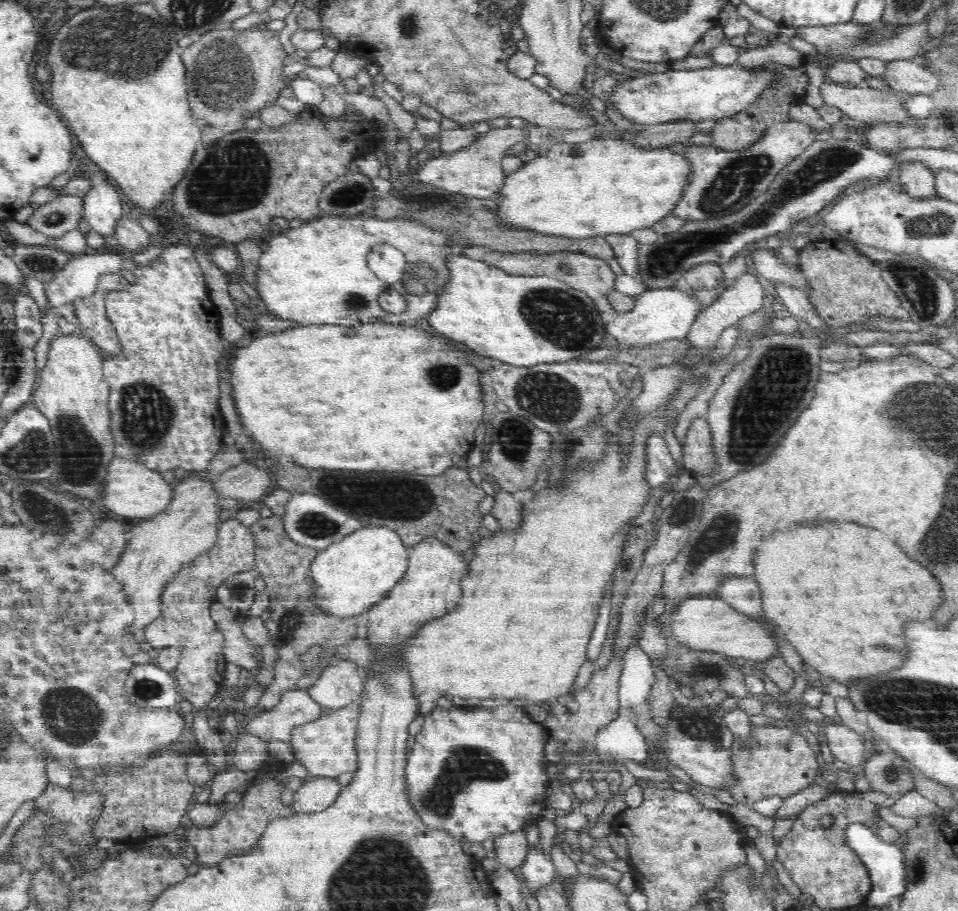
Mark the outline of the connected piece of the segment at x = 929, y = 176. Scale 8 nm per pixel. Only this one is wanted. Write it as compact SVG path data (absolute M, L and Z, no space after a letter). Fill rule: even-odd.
M906 164L899 170L899 183L902 190L916 198L931 197L934 189L935 174L922 164Z

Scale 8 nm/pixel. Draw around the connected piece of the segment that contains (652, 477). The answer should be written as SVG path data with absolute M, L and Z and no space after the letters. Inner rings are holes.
M654 435L648 438L648 457L646 479L652 485L652 488L665 483L671 476L678 472L676 462L672 459L666 442L660 440L660 437Z

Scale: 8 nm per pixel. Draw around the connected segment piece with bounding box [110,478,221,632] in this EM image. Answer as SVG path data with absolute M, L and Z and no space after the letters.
M186 478L182 484L177 482L174 485L174 497L166 509L150 517L150 520L140 522L138 519L138 524L130 530L130 542L126 544L117 566L110 571L110 577L116 578L117 584L121 585L121 592L126 596L132 608L134 622L128 626L126 632L134 632L136 628L145 628L148 623L160 618L163 590L187 568L188 563L191 563L196 556L212 548L221 523L218 520L218 500L220 500L218 493L213 486L210 486L208 478Z

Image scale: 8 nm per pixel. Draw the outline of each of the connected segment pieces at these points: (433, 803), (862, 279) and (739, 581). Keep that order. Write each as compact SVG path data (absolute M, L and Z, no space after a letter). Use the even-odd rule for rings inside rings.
M512 703L508 705L500 705L500 706L448 706L448 709L440 709L434 708L430 714L423 716L424 723L420 729L420 732L417 733L415 736L415 743L410 750L408 755L408 766L407 768L407 778L408 778L408 787L409 787L409 794L411 794L411 802L413 804L413 808L415 808L416 812L419 812L419 818L422 819L424 823L427 824L430 828L439 828L440 831L446 831L446 833L451 832L452 838L456 839L460 843L460 846L464 843L464 840L468 840L468 842L478 842L482 843L487 839L492 839L496 837L500 837L507 833L516 833L517 831L524 831L526 827L532 826L532 823L537 822L541 819L541 812L542 810L548 808L548 798L550 794L550 787L552 786L552 774L548 774L548 754L544 753L544 745L548 742L548 733L545 730L545 722L536 722L536 718L532 718L532 714L528 713L528 710L525 709L525 706L516 706Z
M810 241L799 256L801 270L810 283L812 290L808 296L820 319L830 328L846 329L851 324L862 324L870 318L896 318L910 320L910 314L904 310L898 296L882 282L882 271L876 262L866 258L846 241ZM874 284L874 288L868 288Z
M728 576L720 585L718 595L724 602L730 603L736 610L746 615L754 615L763 609L760 600L758 584L752 578L742 576Z

